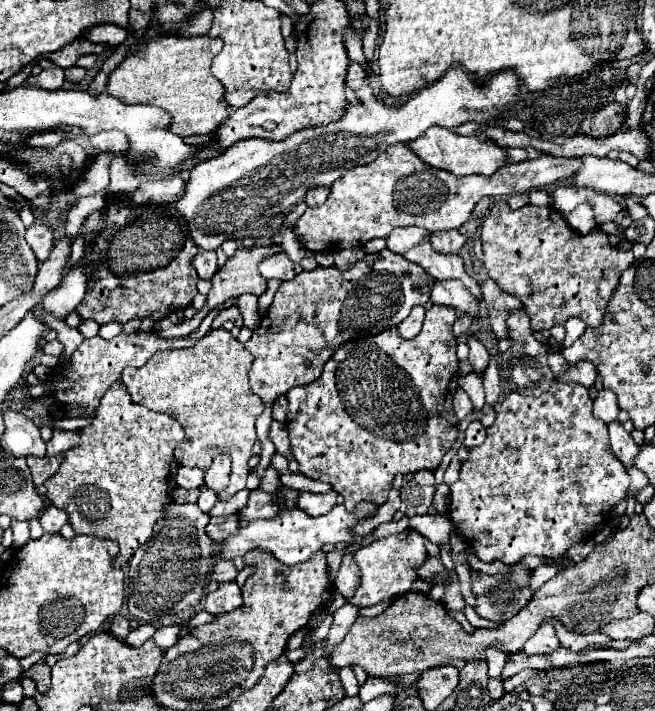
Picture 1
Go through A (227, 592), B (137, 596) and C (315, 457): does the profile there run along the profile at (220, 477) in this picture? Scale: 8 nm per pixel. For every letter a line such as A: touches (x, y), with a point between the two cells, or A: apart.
A: apart
B: apart
C: apart

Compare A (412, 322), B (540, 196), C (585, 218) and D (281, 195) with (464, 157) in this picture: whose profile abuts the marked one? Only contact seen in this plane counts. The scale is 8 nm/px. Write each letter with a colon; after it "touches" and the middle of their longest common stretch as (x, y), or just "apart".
A: apart
B: apart
C: apart
D: touches (427, 130)

